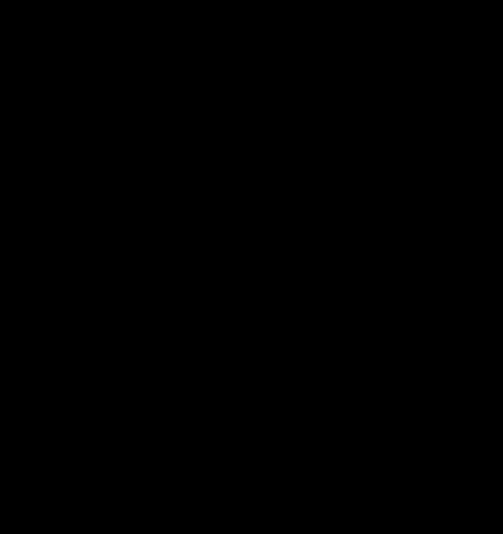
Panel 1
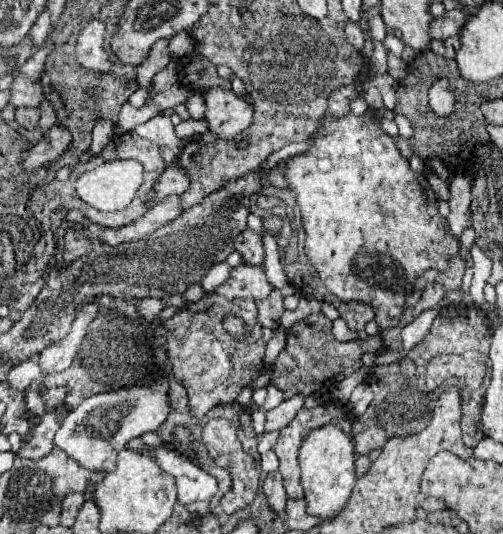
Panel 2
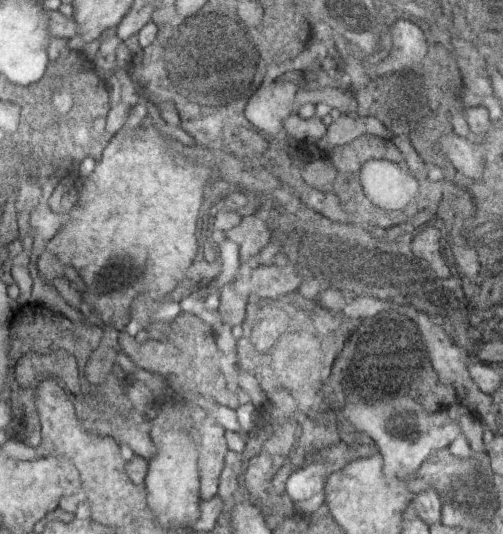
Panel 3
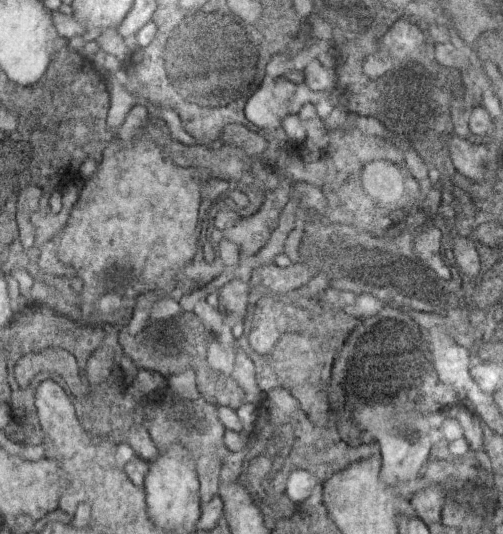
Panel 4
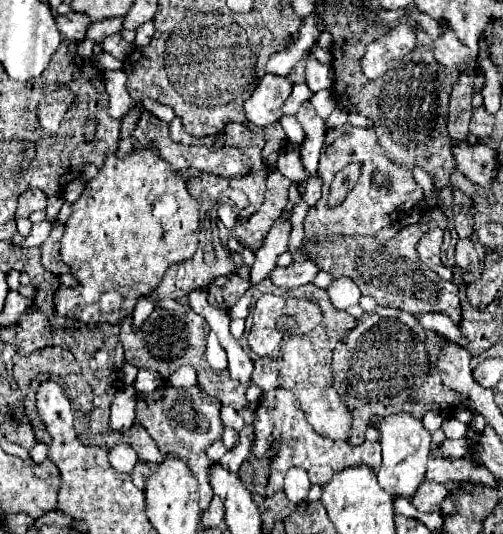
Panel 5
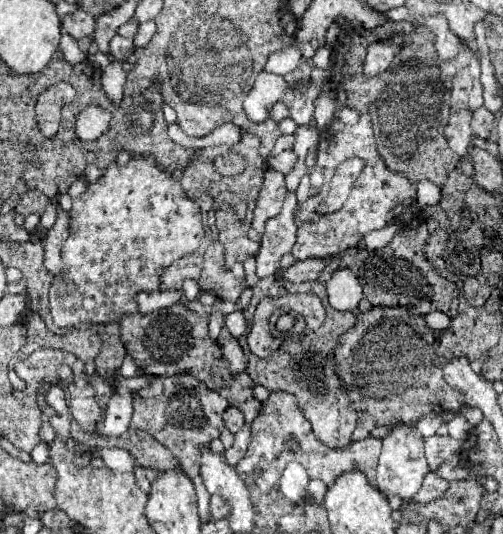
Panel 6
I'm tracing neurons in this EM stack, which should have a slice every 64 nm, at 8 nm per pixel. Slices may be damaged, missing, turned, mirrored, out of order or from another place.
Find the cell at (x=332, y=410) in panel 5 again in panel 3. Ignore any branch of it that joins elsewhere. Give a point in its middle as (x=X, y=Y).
(x=300, y=362)

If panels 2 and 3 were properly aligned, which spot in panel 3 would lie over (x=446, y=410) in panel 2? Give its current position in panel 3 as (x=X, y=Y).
(x=56, y=410)

